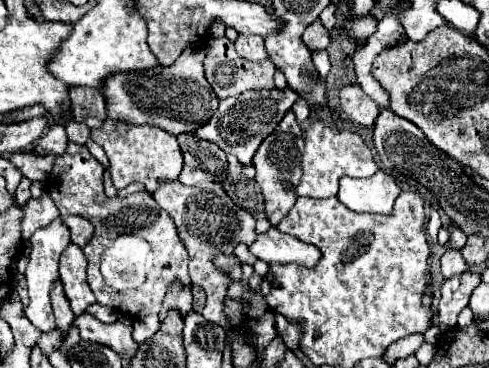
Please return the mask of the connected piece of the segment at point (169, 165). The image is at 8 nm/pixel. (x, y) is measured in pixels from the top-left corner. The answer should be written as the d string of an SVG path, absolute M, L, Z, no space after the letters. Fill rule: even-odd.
M105 118L101 128L91 130L91 140L95 140L107 154L111 162L111 180L117 190L129 186L131 182L145 184L147 192L153 194L159 186L159 178L177 178L183 168L183 156L177 138L157 126L131 126L127 122Z

